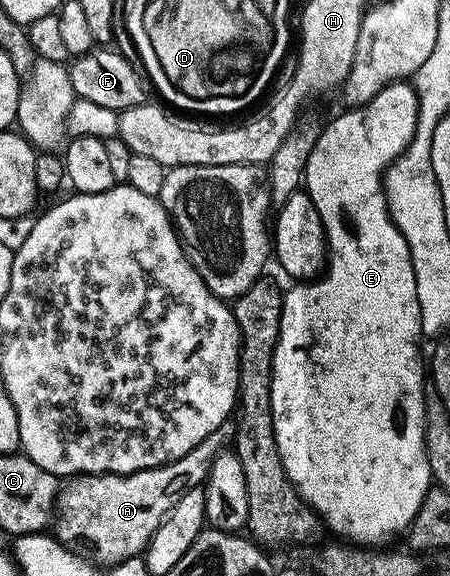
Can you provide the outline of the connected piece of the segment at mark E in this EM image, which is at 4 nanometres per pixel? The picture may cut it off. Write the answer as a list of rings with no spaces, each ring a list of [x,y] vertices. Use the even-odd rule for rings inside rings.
[[[400,81],[397,83],[391,83],[385,89],[381,89],[379,93],[367,103],[362,105],[352,106],[351,111],[347,111],[344,115],[339,115],[331,124],[324,126],[319,135],[319,139],[316,141],[315,148],[312,153],[309,154],[309,159],[305,174],[305,190],[307,196],[313,201],[313,205],[317,209],[317,213],[321,217],[321,225],[323,231],[327,234],[327,262],[325,264],[325,270],[322,272],[321,277],[316,277],[310,281],[299,281],[294,285],[295,287],[286,288],[283,291],[283,308],[281,309],[281,325],[279,326],[279,340],[275,346],[275,352],[273,353],[273,369],[271,370],[271,416],[273,417],[273,429],[275,430],[275,440],[277,441],[277,449],[279,450],[279,456],[281,461],[285,465],[285,473],[289,477],[289,481],[299,491],[301,498],[308,503],[308,505],[321,516],[324,524],[328,528],[331,527],[336,531],[336,536],[346,537],[352,544],[355,545],[379,545],[386,535],[395,535],[400,530],[401,533],[406,532],[411,522],[414,519],[414,515],[418,513],[418,509],[421,508],[422,499],[426,493],[433,486],[433,480],[431,478],[431,470],[429,469],[429,461],[427,460],[427,454],[425,453],[425,393],[423,392],[423,384],[425,382],[425,363],[419,360],[419,338],[425,334],[425,328],[421,321],[421,309],[419,308],[419,290],[417,289],[417,277],[413,273],[413,257],[411,256],[411,250],[409,245],[405,241],[405,237],[397,229],[397,225],[391,220],[391,213],[387,209],[387,192],[385,190],[385,172],[395,159],[399,155],[403,154],[403,150],[411,144],[411,138],[415,136],[415,126],[417,125],[417,117],[419,116],[419,96],[416,95],[414,86],[410,82]]]

